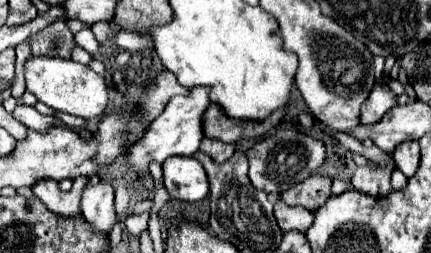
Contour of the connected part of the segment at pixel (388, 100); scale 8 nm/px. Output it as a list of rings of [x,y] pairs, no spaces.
[[[382,78],[380,82],[376,82],[372,96],[368,96],[368,100],[364,102],[364,108],[360,112],[360,122],[376,124],[392,106],[396,106],[396,100],[398,100],[398,96],[388,86],[388,80]]]

